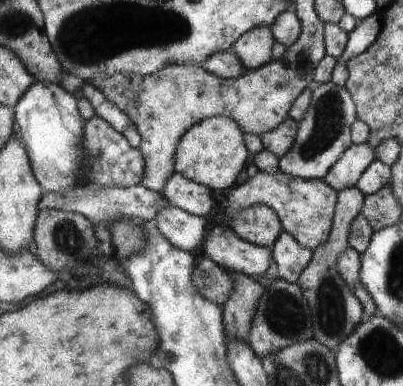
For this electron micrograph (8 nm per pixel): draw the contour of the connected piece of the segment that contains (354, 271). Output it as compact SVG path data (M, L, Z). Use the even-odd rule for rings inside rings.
M348 247L338 253L336 267L338 267L344 283L350 287L350 291L362 303L365 318L367 318L377 313L377 307L371 293L368 293L367 286L362 282L362 261L362 255L352 247Z

